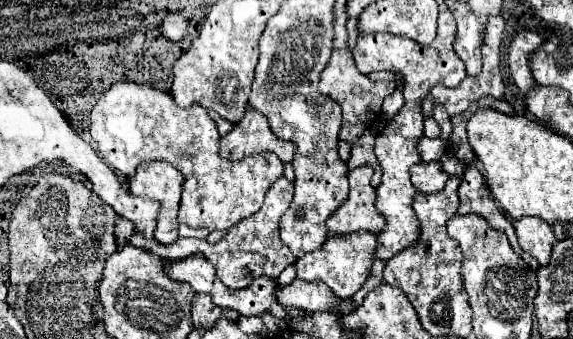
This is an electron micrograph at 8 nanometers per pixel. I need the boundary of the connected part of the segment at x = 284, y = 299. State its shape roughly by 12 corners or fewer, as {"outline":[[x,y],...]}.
{"outline":[[295,278],[275,290],[285,310],[305,312],[355,310],[339,300],[323,282]]}

